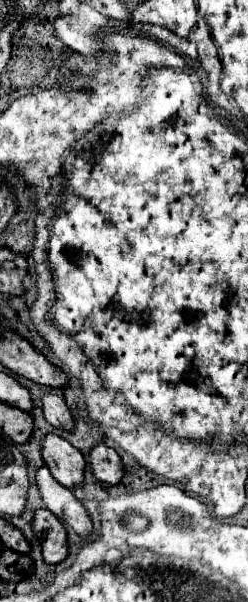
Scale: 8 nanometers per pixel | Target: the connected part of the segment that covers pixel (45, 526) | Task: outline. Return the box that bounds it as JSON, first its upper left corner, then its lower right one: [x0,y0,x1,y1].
[34,509,68,565]

